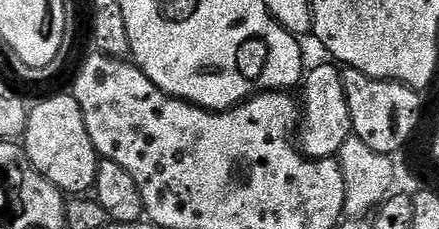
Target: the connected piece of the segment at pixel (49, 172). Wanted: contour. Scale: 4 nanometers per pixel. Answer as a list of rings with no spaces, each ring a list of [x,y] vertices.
[[[74,93],[55,94],[36,106],[32,105],[21,145],[31,167],[41,172],[41,176],[45,176],[45,180],[53,183],[64,195],[83,196],[94,187],[101,159],[93,140],[89,140],[89,128],[85,128],[85,116]]]

